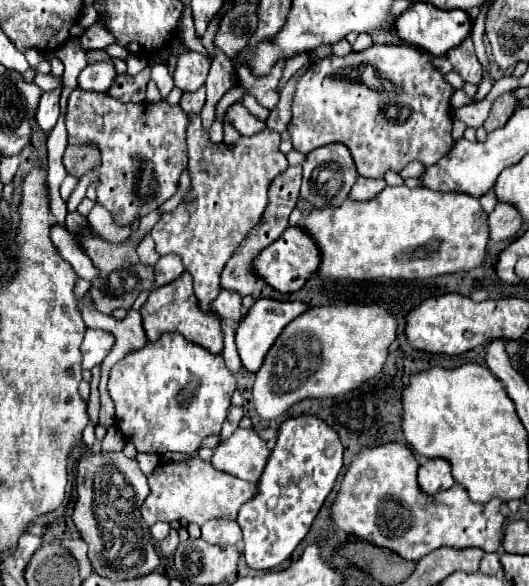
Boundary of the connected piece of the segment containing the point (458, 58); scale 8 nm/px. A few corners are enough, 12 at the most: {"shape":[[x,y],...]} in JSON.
{"shape":[[466,37],[446,57],[466,83],[480,85],[482,65]]}

